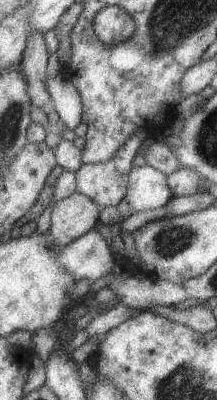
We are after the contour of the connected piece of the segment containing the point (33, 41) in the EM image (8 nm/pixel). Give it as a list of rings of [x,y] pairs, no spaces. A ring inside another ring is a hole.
[[[41,30],[29,36],[23,68],[30,84],[30,93],[35,107],[47,111],[47,104],[53,99],[49,92],[49,64],[52,54],[47,50],[47,40]]]

